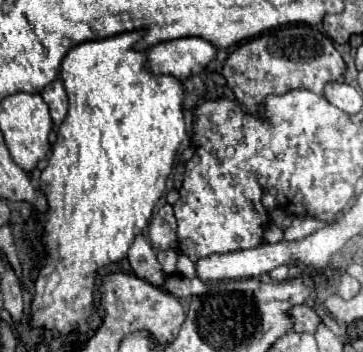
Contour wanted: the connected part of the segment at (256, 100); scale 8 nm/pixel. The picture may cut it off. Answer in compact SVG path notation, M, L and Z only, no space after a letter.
M292 24L268 30L242 46L238 46L224 62L222 76L232 88L236 100L246 112L262 110L262 100L268 94L286 94L294 88L306 88L316 94L324 92L324 84L340 80L346 72L346 64L332 40L318 28L308 24Z

